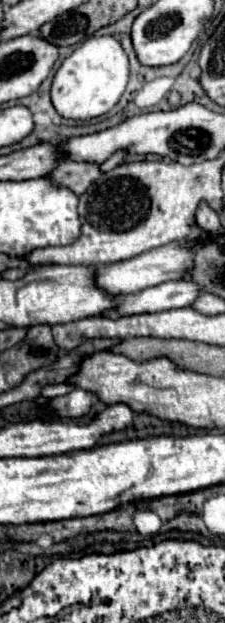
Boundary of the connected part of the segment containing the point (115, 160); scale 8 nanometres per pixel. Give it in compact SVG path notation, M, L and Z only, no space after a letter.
M120 149L116 151L108 160L106 160L103 164L101 164L101 171L103 173L108 172L121 164L122 159L127 154L125 149Z

